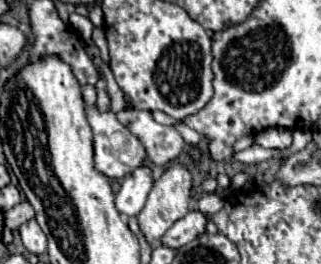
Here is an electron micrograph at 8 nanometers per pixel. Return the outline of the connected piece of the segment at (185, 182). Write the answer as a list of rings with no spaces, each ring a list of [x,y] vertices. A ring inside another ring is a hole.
[[[169,165],[167,171],[153,183],[153,189],[147,197],[147,203],[143,207],[143,211],[137,215],[139,221],[139,229],[145,235],[149,245],[157,245],[161,243],[161,237],[165,235],[165,231],[179,219],[183,219],[189,213],[191,207],[191,171],[183,165]]]

